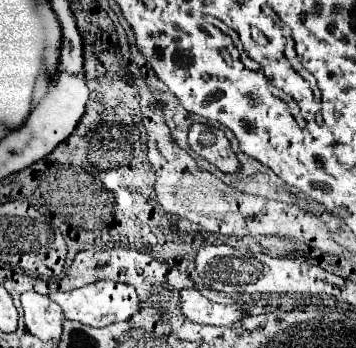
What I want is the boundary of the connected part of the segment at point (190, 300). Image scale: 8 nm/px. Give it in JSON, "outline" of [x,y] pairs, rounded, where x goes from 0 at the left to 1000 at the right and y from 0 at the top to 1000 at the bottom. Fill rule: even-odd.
{"outline":[[[508,833],[503,839],[503,885],[508,902],[548,931],[593,931],[593,937],[649,937],[694,902],[694,885],[677,879],[626,879],[581,862],[559,845],[559,833]]]}

